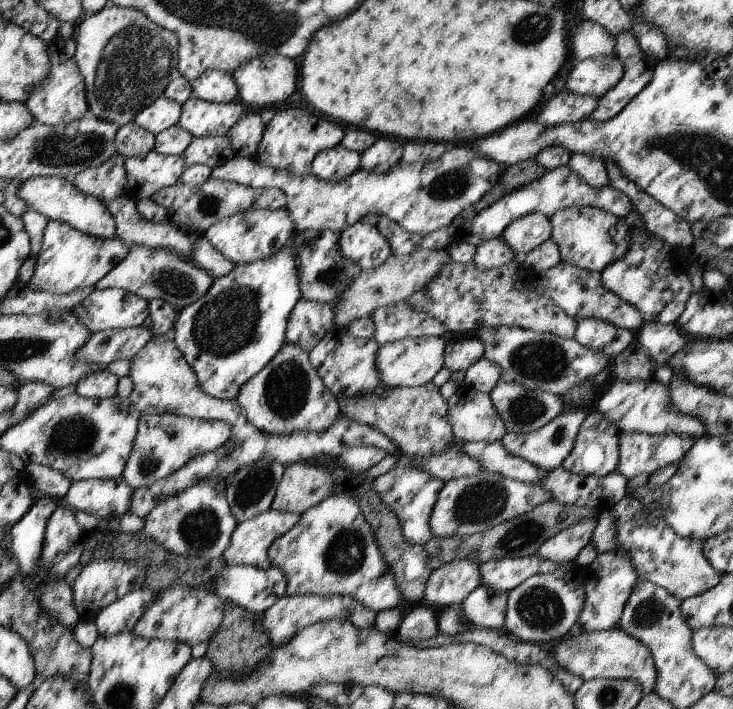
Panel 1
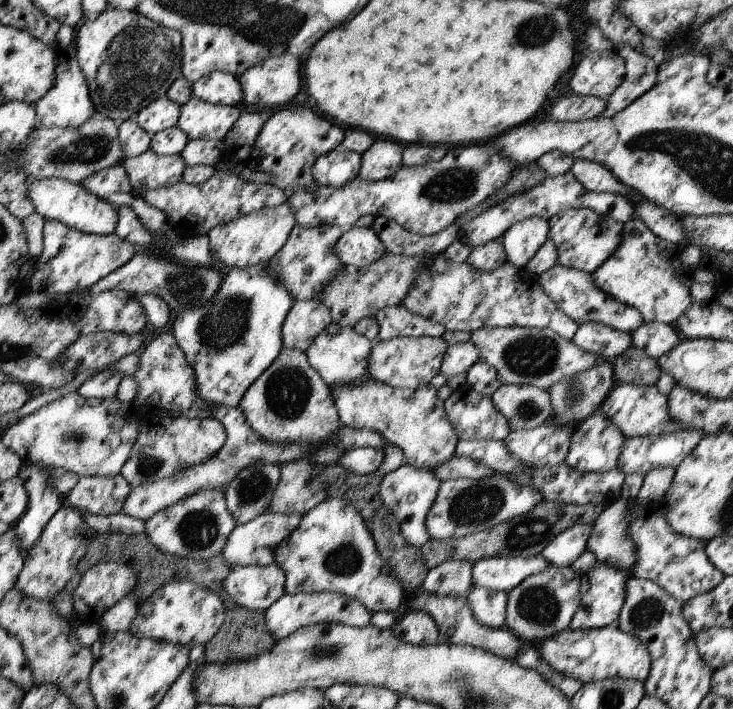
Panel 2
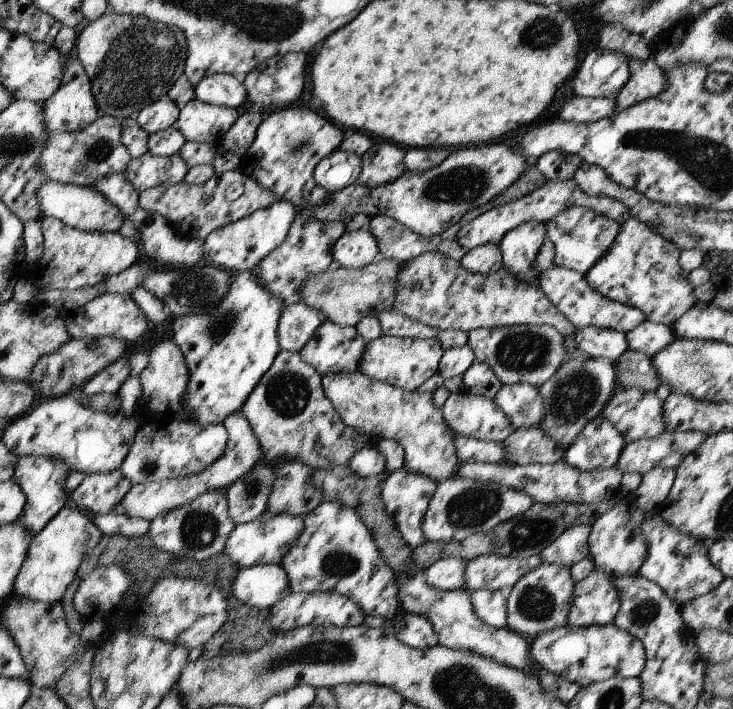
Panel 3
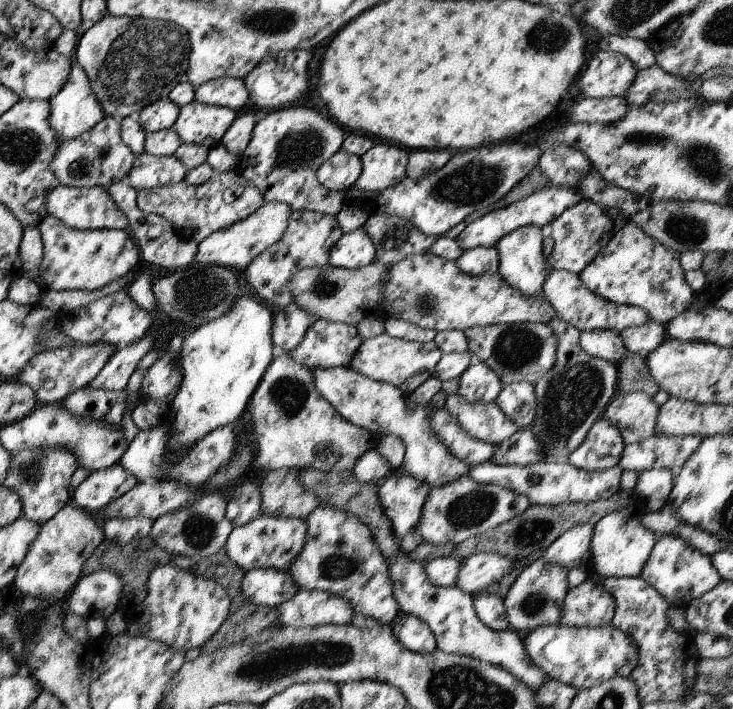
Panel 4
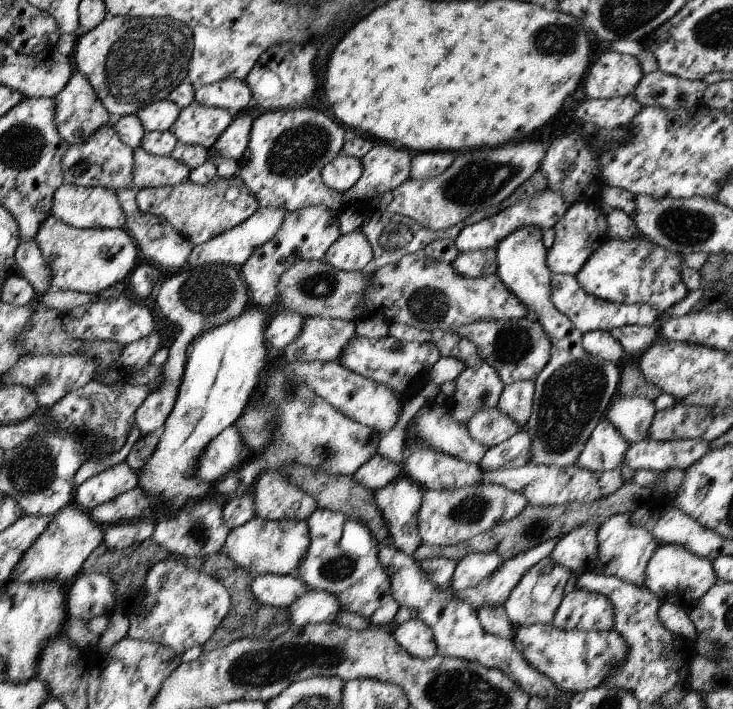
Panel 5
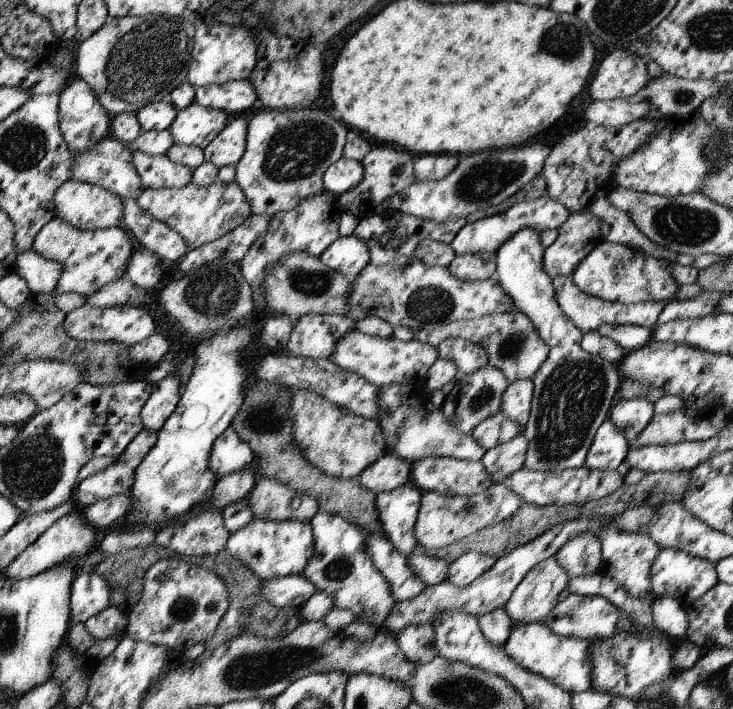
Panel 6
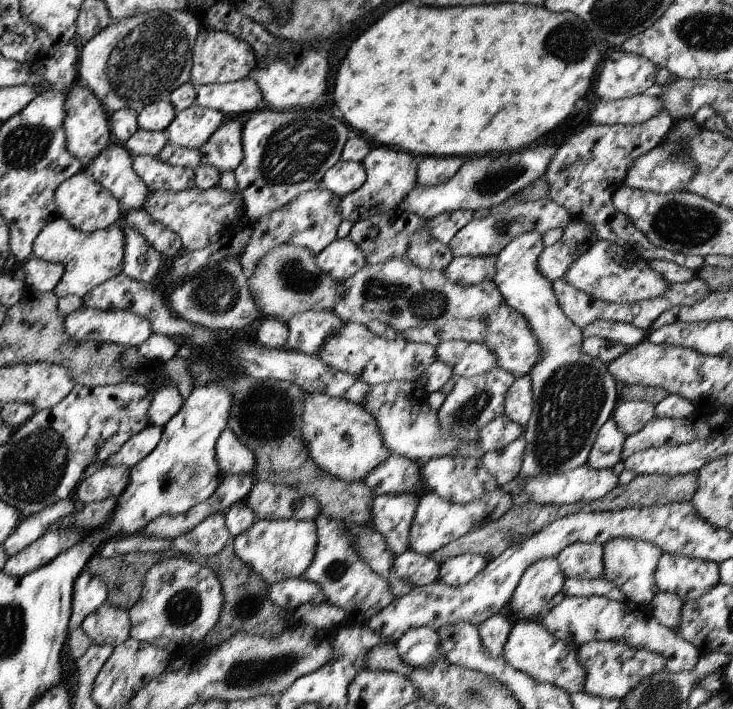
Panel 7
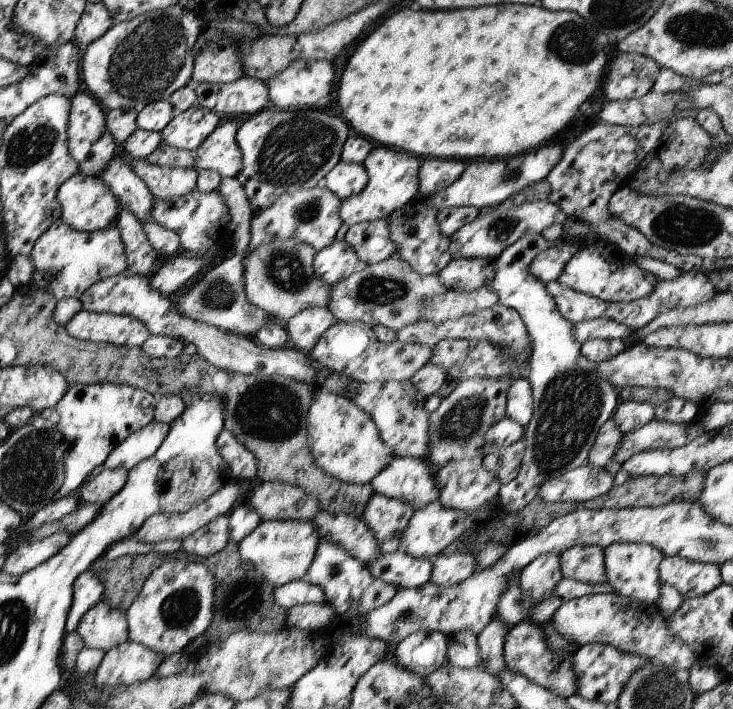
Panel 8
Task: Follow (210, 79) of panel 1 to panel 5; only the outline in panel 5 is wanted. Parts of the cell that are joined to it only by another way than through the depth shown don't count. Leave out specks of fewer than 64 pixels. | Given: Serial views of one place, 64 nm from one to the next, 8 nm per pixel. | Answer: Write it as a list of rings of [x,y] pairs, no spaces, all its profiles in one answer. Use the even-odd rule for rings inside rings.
[[[235,78],[211,83],[195,91],[196,102],[229,110],[233,116],[247,111],[252,104],[252,98],[247,82]]]

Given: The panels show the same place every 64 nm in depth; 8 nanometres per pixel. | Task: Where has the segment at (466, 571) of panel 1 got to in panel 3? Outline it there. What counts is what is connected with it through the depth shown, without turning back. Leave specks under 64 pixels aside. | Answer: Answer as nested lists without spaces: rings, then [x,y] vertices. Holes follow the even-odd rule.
[[[450,556],[434,562],[425,569],[426,582],[438,590],[460,590],[464,588],[465,562],[463,558]]]

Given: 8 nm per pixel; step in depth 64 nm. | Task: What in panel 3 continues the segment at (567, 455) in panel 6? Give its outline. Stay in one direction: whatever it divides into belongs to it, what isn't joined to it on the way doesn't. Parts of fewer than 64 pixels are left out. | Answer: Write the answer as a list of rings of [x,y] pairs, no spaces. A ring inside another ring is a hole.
[[[525,222],[510,230],[500,240],[503,267],[520,282],[539,282],[540,272],[534,271],[534,262],[547,237],[545,224]],[[574,335],[565,337],[564,364],[538,388],[540,398],[544,399],[544,418],[538,428],[544,430],[544,434],[552,438],[552,442],[556,442],[562,450],[572,446],[584,426],[601,414],[612,396],[613,382],[616,380],[614,362],[608,358],[588,357],[574,343]]]

